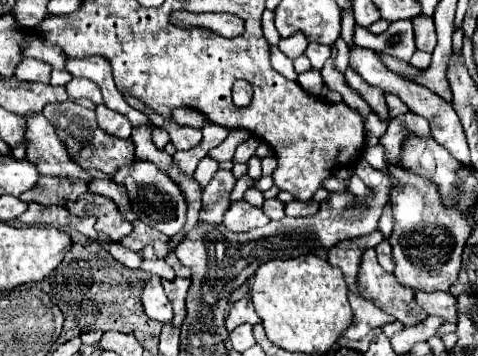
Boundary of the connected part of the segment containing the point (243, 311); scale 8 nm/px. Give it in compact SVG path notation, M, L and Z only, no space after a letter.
M244 297L244 299L240 299L240 301L236 301L232 305L232 309L230 309L228 317L226 317L226 329L232 331L234 327L238 327L242 323L250 323L250 325L260 323L260 317L258 317L250 297Z

